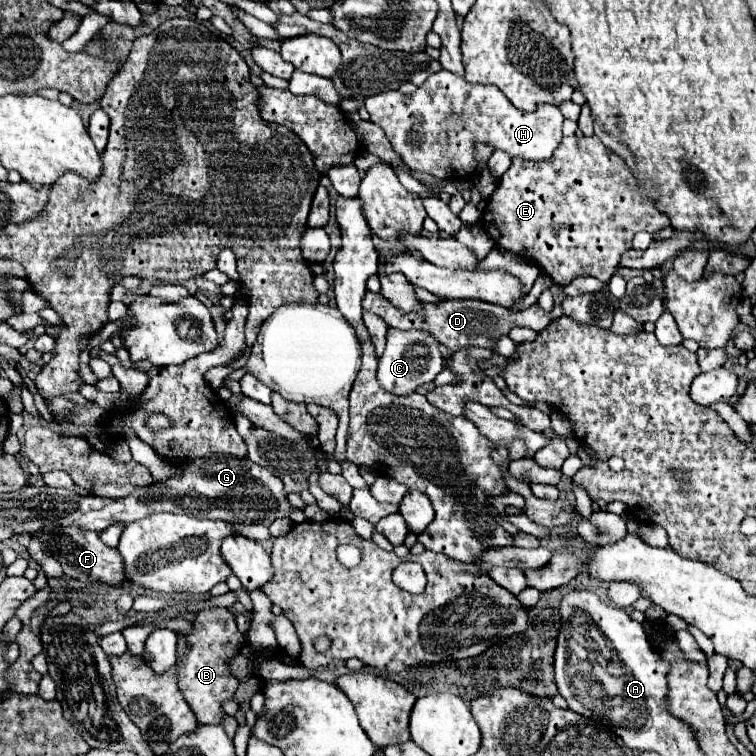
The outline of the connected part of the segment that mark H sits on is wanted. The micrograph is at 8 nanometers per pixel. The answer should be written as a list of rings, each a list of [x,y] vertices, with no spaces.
[[[437,71],[433,73],[421,87],[417,87],[415,93],[403,95],[401,91],[385,91],[377,93],[365,99],[365,109],[371,115],[371,121],[379,125],[387,139],[391,141],[395,153],[407,163],[409,169],[431,173],[439,179],[473,179],[477,175],[477,159],[475,159],[475,147],[479,143],[489,145],[493,149],[501,149],[511,155],[511,159],[521,157],[527,161],[547,161],[551,159],[553,151],[561,143],[561,127],[563,127],[563,113],[557,105],[539,105],[535,111],[525,113],[513,107],[497,87],[481,85],[481,83],[469,83],[463,77],[451,73],[451,71]]]

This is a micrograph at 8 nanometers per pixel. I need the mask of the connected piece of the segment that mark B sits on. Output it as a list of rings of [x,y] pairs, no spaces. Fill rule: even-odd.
[[[211,607],[197,613],[193,621],[193,635],[185,637],[189,651],[185,657],[179,657],[179,689],[185,695],[185,701],[195,709],[199,723],[219,725],[225,717],[223,703],[233,697],[239,681],[231,675],[227,661],[239,653],[239,647],[245,643],[245,637],[235,627],[235,617],[223,607]]]

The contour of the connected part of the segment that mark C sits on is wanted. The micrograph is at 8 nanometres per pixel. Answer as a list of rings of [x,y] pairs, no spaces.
[[[389,327],[389,331],[387,331],[387,347],[385,347],[383,355],[379,357],[379,369],[377,369],[379,383],[387,391],[397,393],[397,395],[399,393],[401,395],[413,393],[417,385],[433,381],[435,375],[443,371],[445,359],[441,355],[439,347],[441,347],[441,343],[429,331],[421,331],[421,329],[401,331],[401,329]]]

